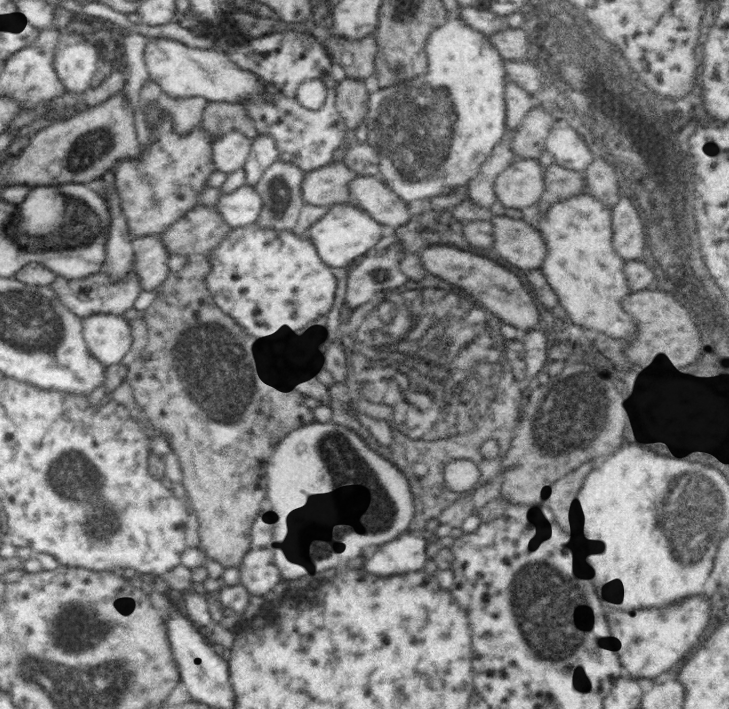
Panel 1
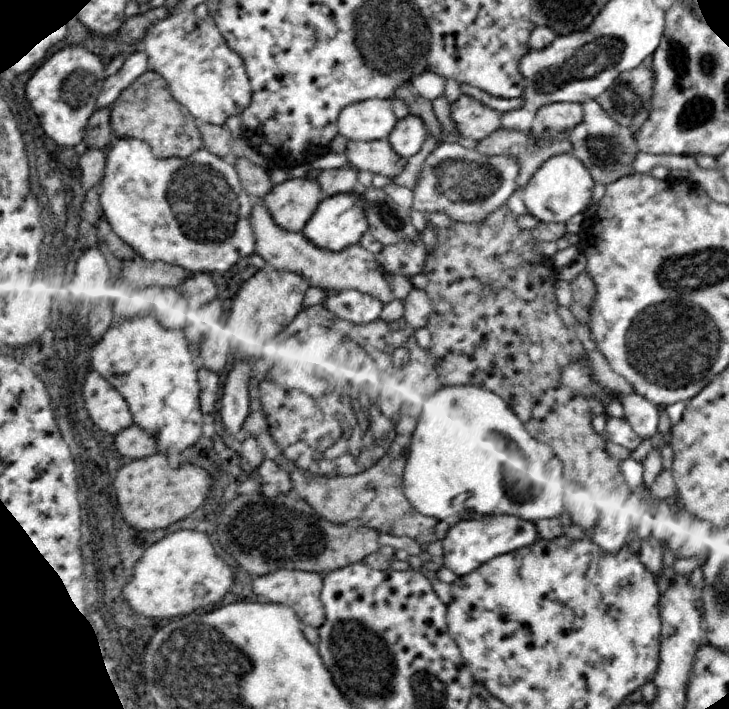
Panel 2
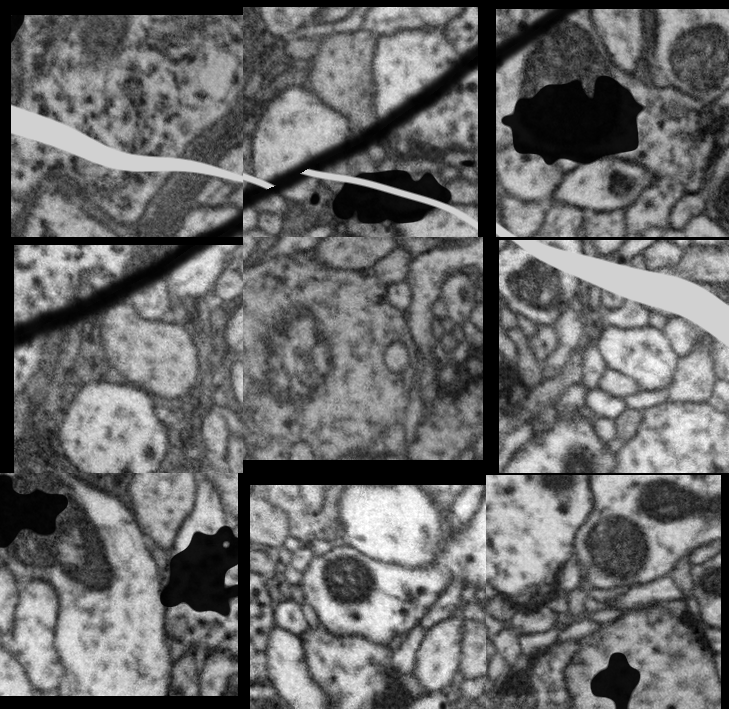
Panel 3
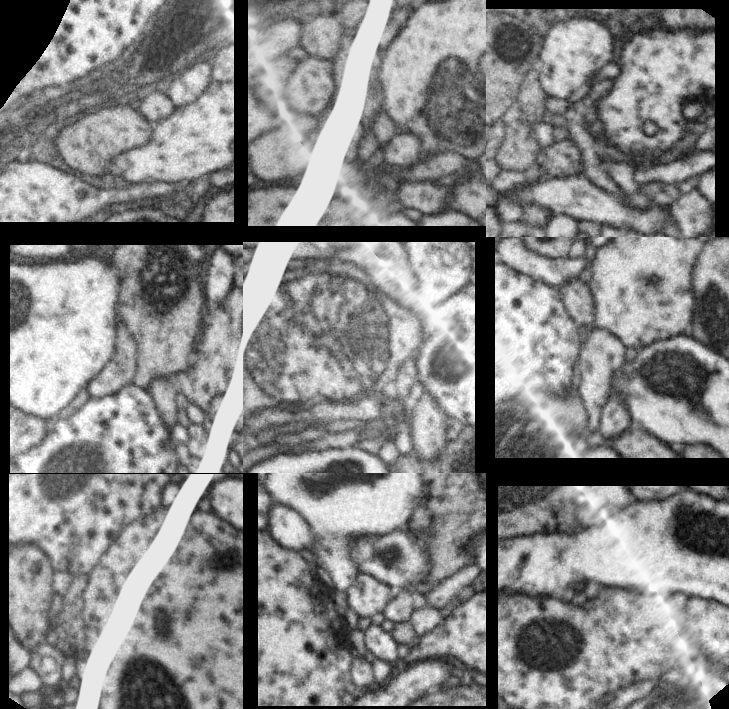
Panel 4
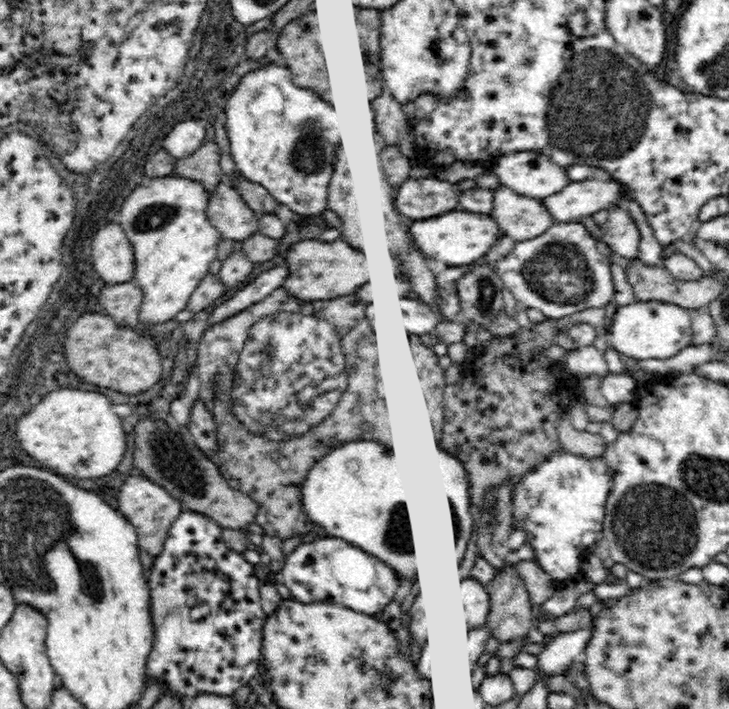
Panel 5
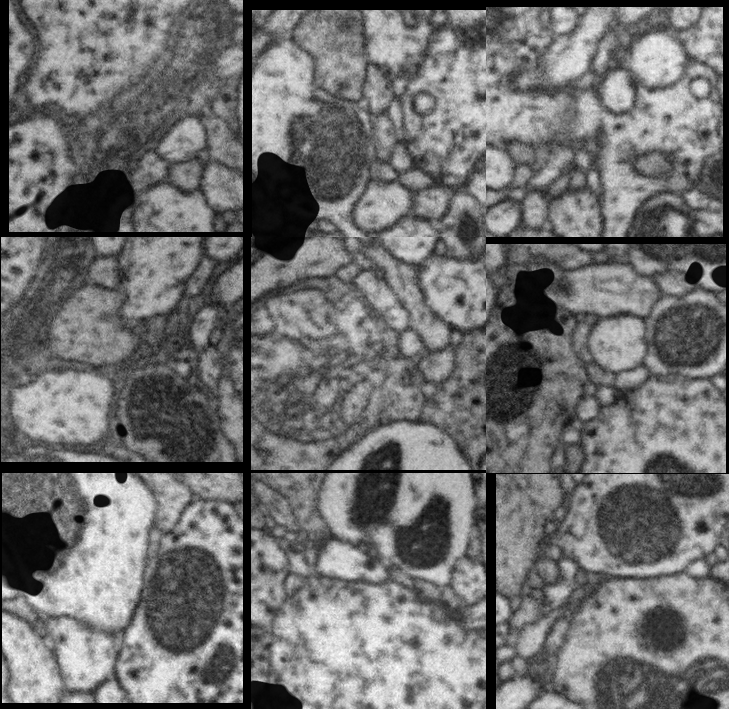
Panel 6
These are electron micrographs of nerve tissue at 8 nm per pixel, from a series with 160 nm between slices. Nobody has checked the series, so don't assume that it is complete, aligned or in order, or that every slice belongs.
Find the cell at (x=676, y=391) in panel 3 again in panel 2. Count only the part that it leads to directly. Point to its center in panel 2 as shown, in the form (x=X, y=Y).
(x=628, y=101)

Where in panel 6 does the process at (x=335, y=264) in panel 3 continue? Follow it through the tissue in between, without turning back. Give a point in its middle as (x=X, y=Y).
(x=319, y=255)

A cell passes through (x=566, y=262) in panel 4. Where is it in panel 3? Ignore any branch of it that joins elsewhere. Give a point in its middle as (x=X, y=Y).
(x=599, y=184)

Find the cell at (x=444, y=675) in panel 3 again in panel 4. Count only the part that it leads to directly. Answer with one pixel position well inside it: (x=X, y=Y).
(x=367, y=597)

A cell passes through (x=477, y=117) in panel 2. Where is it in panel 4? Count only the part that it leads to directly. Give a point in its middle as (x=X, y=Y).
(x=641, y=284)

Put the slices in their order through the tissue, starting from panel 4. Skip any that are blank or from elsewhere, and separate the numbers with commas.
4, 1, 6, 2, 5, 3

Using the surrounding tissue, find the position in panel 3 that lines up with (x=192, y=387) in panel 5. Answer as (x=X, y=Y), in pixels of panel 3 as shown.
(x=214, y=382)

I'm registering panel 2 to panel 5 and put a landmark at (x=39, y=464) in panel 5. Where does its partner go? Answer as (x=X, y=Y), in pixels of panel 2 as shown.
(x=183, y=615)

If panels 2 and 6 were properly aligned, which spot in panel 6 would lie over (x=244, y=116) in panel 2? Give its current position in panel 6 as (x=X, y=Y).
(x=413, y=106)

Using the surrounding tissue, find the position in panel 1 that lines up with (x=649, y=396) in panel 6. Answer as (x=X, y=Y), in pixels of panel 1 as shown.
(x=75, y=389)

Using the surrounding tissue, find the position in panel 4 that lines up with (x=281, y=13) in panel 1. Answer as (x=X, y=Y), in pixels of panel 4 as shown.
(x=619, y=126)

